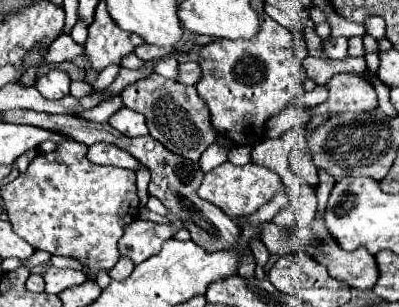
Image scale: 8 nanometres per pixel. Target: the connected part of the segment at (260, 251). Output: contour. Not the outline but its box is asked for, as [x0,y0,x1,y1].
[251,239,269,277]

